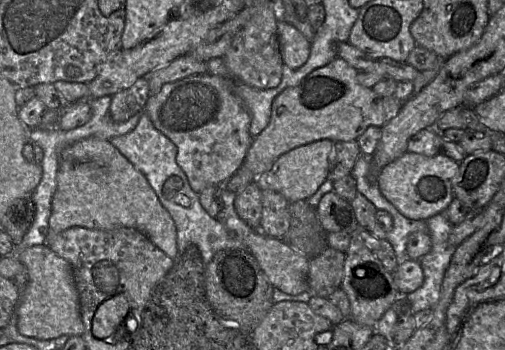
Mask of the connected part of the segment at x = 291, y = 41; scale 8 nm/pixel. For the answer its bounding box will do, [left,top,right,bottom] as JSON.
[277,21,311,70]

